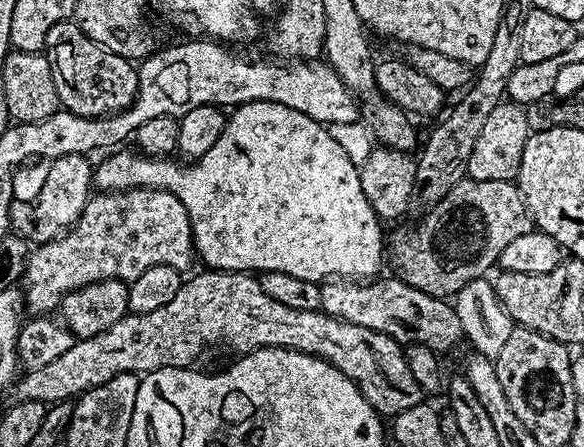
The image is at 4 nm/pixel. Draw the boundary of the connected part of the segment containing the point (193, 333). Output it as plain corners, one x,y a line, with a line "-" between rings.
220,269
204,272
195,274
190,281
189,278
182,280
175,297
166,306
158,307
146,314
128,312
123,319
119,319
119,323
115,323
115,327
107,327
107,331
99,335
77,339
71,349
64,351
59,358
39,370
26,372
16,382
16,400
56,403
76,399
87,390
107,383
107,379
120,373
144,375
154,373
156,369
183,369
192,366
193,360
204,349
209,349
212,345
222,345
223,348
230,349
233,355
253,353
256,349
267,347
279,347
297,349
300,353
321,357
334,365
340,373
347,375
347,379
356,383
367,403
371,403
371,407
382,415
396,415
422,404
423,390
408,367
404,348
394,337
371,331
371,327
359,327
359,323
341,321
338,317
315,309
283,307
283,303
275,303
275,299
271,299
271,295
263,291
260,280
248,272

